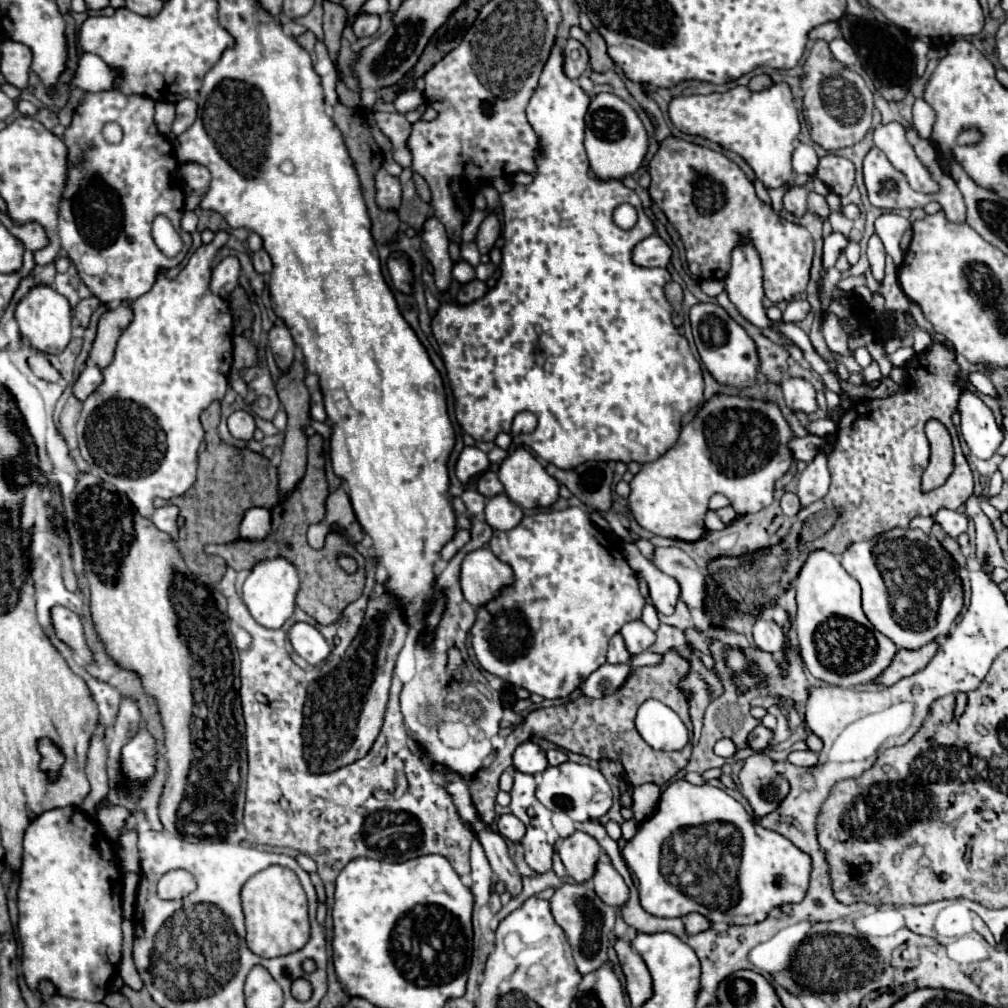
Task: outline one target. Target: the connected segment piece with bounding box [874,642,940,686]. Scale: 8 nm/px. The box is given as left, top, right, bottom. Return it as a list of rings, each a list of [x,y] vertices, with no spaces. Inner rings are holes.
[[[930,642],[930,644],[926,644],[926,646],[922,646],[922,648],[914,650],[914,652],[898,650],[898,654],[894,656],[890,668],[886,668],[886,672],[874,682],[882,682],[886,686],[892,686],[892,684],[896,684],[902,678],[924,670],[928,666],[928,662],[936,656],[938,648],[940,648],[938,642]]]

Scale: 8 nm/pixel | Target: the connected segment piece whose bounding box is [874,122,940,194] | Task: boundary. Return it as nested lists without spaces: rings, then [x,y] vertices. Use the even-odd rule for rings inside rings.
[[[900,122],[880,124],[874,130],[874,144],[888,156],[888,160],[906,174],[910,186],[924,194],[940,192],[940,184],[932,178],[932,172],[926,164],[916,156],[914,148],[908,144],[906,130]]]

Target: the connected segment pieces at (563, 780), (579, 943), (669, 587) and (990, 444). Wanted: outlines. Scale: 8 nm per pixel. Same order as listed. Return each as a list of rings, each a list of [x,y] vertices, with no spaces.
[[[564,762],[560,766],[546,768],[536,788],[536,798],[552,812],[566,812],[576,822],[596,820],[604,816],[612,806],[612,790],[600,770],[594,770],[584,764]]]
[[[562,884],[560,888],[556,888],[554,896],[550,898],[550,910],[556,924],[566,932],[570,940],[574,962],[580,974],[592,972],[594,968],[598,968],[598,964],[604,964],[608,960],[608,946],[610,946],[614,922],[616,922],[616,910],[604,904],[590,886]]]
[[[624,544],[624,556],[630,568],[646,580],[654,608],[662,614],[672,614],[676,602],[680,600],[680,584],[674,578],[660,572],[648,558],[644,558],[636,544]]]
[[[964,382],[958,392],[960,430],[970,452],[982,460],[990,458],[1002,442],[1002,428],[996,424],[992,410]]]

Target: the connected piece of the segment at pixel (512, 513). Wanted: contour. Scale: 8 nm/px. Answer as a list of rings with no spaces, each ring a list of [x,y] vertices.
[[[506,494],[496,496],[494,500],[488,500],[486,504],[486,522],[494,530],[510,530],[520,524],[522,516],[524,516],[522,508],[512,504]]]

